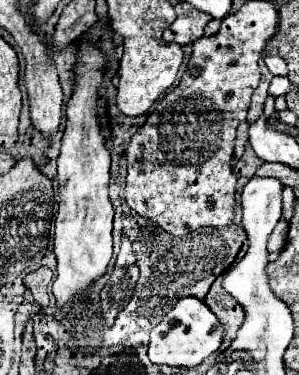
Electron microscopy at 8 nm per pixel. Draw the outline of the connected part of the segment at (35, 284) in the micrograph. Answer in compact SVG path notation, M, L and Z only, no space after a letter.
M39 268L39 270L35 270L35 272L31 272L23 278L23 284L27 286L27 290L33 294L35 302L41 308L45 308L49 304L47 290L49 290L49 284L51 284L51 276L53 276L53 272L49 268Z

